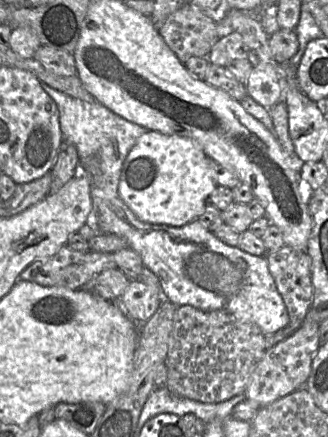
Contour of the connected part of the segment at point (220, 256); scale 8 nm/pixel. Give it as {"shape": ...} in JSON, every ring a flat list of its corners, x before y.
{"shape":[[43,82,40,84,58,107,63,140,71,142,77,149,80,167,76,169,74,177,86,175,90,180,93,208,85,225,95,232,95,236,100,231,102,234,113,234,124,239,128,248,141,257,144,266,158,277,165,301,177,307,189,305,202,311,224,311,243,322,257,325,265,335,275,333,289,325,289,314,269,271,266,256,255,256,241,250,238,246,224,244,199,220,194,220,182,227,143,222,122,201,118,186,123,163,137,140,148,131,147,129,120,117,98,102,85,102]]}

